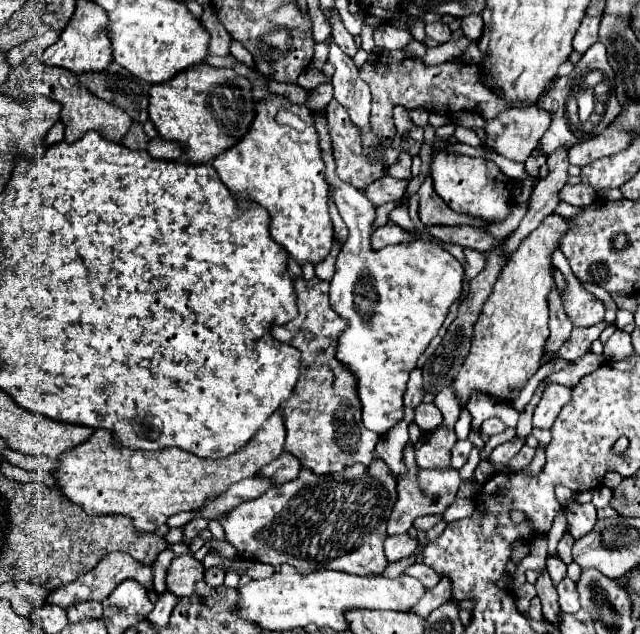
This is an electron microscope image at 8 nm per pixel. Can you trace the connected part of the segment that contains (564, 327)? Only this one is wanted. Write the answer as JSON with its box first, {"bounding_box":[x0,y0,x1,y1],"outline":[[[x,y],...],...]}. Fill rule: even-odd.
{"bounding_box":[547,289,573,359],"outline":[[[557,289],[549,291],[549,329],[551,329],[551,337],[547,341],[547,347],[549,347],[549,359],[551,359],[553,353],[565,343],[565,339],[573,329],[573,325],[569,323],[569,317],[565,315],[565,309],[561,307],[561,295]]]}

